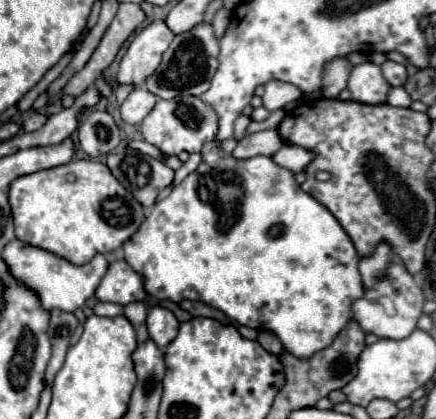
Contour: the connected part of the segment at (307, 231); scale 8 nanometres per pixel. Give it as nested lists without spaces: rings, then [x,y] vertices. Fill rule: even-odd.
[[[224,155],[214,165],[208,165],[202,161],[198,165],[198,169],[194,173],[190,173],[180,185],[176,185],[166,199],[162,199],[160,203],[154,205],[152,213],[138,227],[138,233],[134,233],[134,237],[130,237],[130,241],[126,241],[122,245],[122,249],[124,249],[124,259],[128,261],[128,265],[144,277],[144,287],[146,287],[148,295],[152,295],[156,299],[170,299],[176,303],[180,303],[182,299],[202,301],[210,307],[220,309],[222,313],[226,313],[230,319],[238,321],[240,325],[248,325],[258,331],[262,331],[262,329],[272,331],[282,341],[286,351],[294,353],[294,357],[312,357],[314,353],[326,349],[326,345],[330,345],[330,341],[334,341],[334,337],[352,319],[352,309],[350,309],[352,301],[364,295],[362,279],[358,273],[360,257],[356,253],[352,239],[348,237],[348,233],[342,229],[342,225],[336,221],[336,217],[322,203],[318,203],[312,195],[308,195],[306,191],[300,189],[300,185],[294,179],[294,173],[276,165],[272,157],[250,157],[250,159],[242,161],[232,155]]]

